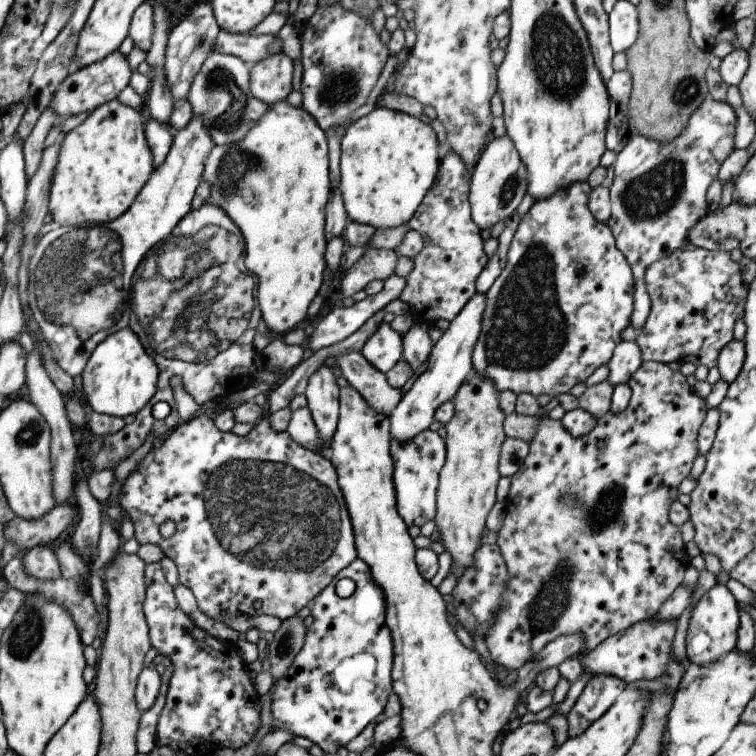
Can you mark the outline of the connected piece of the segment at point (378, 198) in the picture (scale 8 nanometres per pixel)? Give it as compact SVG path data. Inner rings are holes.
M376 107L353 122L341 140L340 183L350 222L395 229L409 224L439 174L437 132L418 117Z

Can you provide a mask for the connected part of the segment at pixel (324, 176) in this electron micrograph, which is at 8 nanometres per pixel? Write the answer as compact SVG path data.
M287 101L269 106L266 116L259 120L255 127L249 130L239 143L229 145L215 145L210 151L208 158L205 160L205 169L203 178L206 179L211 186L209 202L220 205L231 216L231 219L238 225L245 240L245 266L258 276L258 304L261 310L261 319L264 320L267 328L276 332L276 334L286 334L297 326L302 326L308 319L307 310L310 302L318 295L320 286L324 280L324 270L326 270L327 262L325 261L325 248L327 238L325 235L325 206L330 196L331 185L329 175L329 146L323 129L314 120L311 114L308 114L302 108L290 106Z

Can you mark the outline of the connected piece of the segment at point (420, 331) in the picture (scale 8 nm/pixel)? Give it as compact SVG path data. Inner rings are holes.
M430 322L413 324L403 335L403 359L416 370L429 359L433 343L428 330Z

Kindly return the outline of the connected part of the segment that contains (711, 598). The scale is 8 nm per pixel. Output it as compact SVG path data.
M718 583L695 602L685 638L685 649L689 662L705 665L737 648L737 636L741 623L739 603L736 593L731 593L727 585Z

